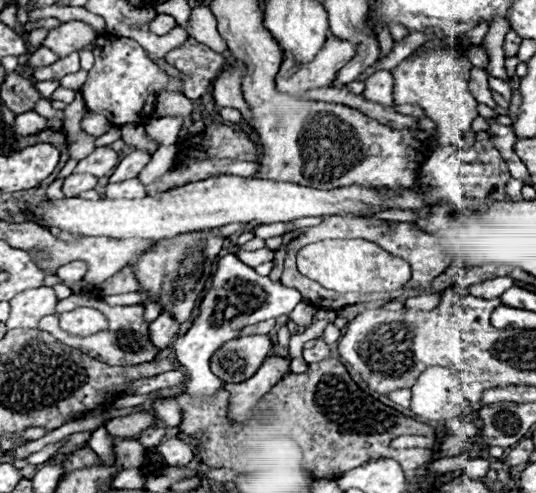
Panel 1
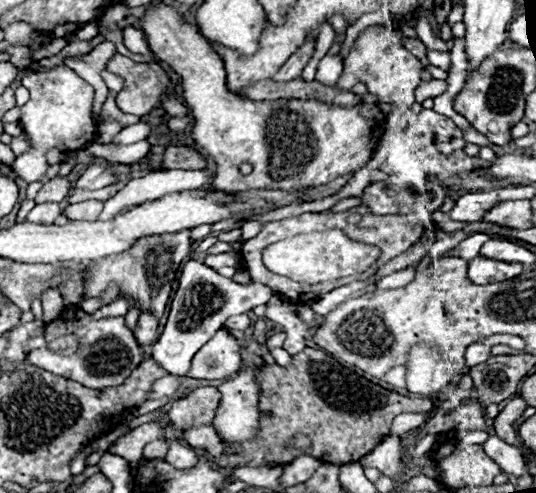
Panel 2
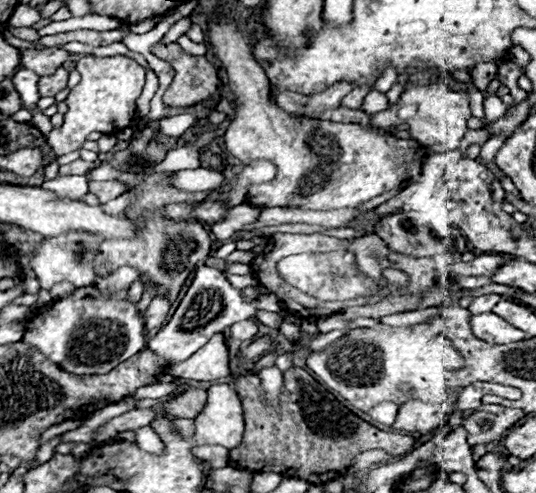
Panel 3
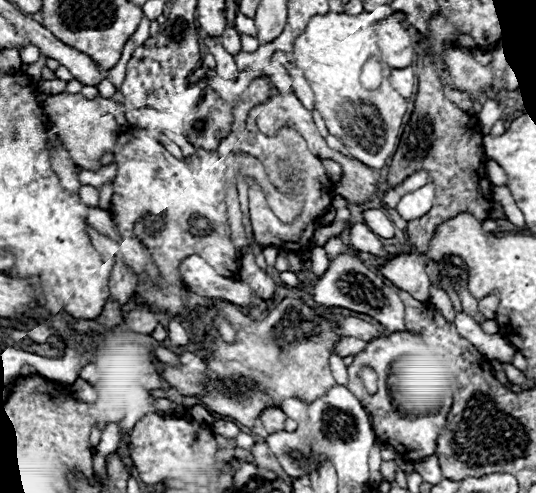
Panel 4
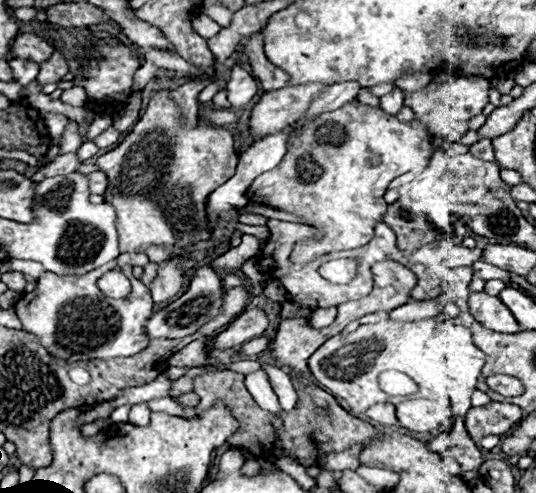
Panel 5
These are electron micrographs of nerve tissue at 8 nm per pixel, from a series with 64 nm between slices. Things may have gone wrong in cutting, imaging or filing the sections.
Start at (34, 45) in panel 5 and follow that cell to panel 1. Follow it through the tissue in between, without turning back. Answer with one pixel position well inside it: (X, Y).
(73, 36)

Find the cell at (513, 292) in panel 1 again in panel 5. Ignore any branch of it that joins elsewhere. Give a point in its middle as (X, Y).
(528, 315)

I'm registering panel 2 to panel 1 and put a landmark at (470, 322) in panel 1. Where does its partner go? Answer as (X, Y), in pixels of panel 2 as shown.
(449, 283)

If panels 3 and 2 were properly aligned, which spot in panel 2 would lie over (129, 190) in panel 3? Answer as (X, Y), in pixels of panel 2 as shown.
(104, 205)

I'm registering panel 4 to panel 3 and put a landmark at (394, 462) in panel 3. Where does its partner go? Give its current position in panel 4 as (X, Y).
(444, 57)

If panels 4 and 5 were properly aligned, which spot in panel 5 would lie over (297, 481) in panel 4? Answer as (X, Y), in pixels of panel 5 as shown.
(37, 186)

